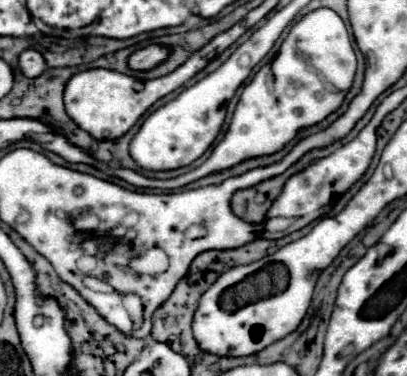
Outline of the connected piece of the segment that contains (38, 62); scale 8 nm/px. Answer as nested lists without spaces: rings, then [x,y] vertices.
[[[29,48],[29,50],[21,52],[19,68],[27,78],[37,78],[37,74],[41,74],[45,70],[45,60],[37,50]]]

